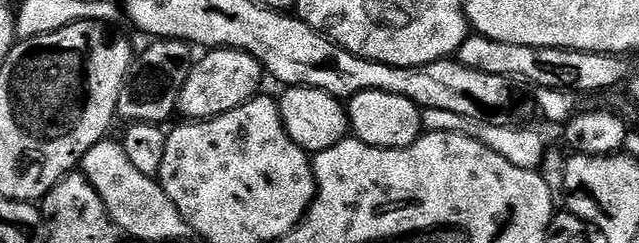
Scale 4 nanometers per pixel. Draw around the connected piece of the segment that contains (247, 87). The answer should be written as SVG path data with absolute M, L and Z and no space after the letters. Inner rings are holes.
M221 47L206 52L203 60L196 62L189 73L189 81L185 81L185 89L181 89L178 114L187 121L202 121L218 115L229 113L250 99L260 94L259 86L265 80L262 65L244 51L232 47Z

